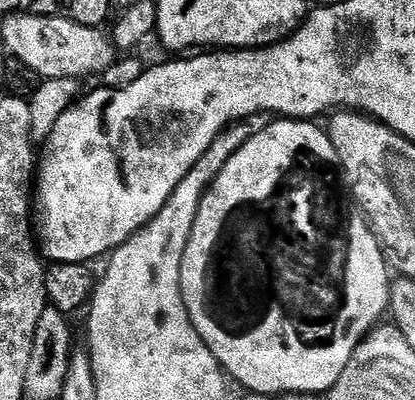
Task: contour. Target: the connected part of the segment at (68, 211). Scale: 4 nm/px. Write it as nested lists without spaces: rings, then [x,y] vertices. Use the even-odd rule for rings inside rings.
[[[254,49],[228,50],[222,52],[199,52],[194,56],[179,56],[176,62],[163,62],[160,66],[144,69],[143,74],[133,84],[124,90],[109,90],[98,88],[92,94],[84,93],[78,102],[70,108],[53,124],[53,132],[49,132],[47,141],[42,143],[41,157],[37,162],[37,238],[41,243],[41,250],[52,263],[57,262],[85,262],[90,263],[91,258],[110,255],[118,246],[124,246],[130,238],[141,228],[145,228],[165,208],[165,200],[173,196],[177,184],[189,176],[193,164],[205,156],[209,144],[217,140],[217,136],[227,127],[236,122],[254,119],[255,114],[255,54]]]

